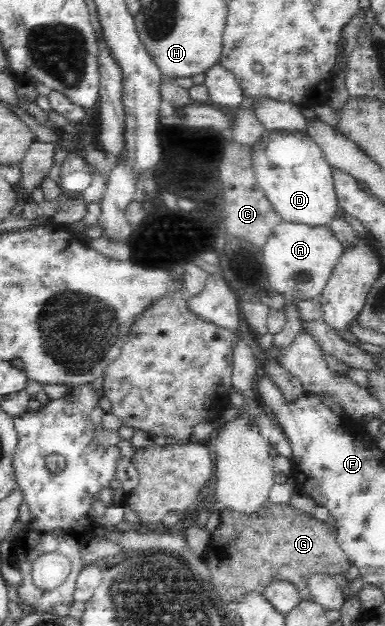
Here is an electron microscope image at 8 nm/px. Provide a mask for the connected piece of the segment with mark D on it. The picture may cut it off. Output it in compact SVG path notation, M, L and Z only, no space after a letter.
M265 132L265 141L254 149L255 175L263 192L284 223L330 229L340 207L331 164L309 135Z

